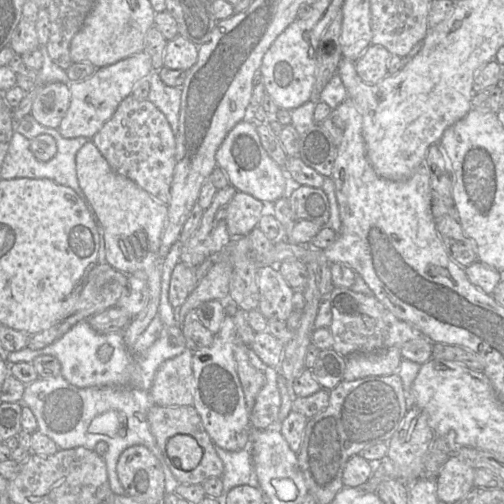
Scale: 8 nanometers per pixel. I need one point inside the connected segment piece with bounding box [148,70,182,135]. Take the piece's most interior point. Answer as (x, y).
(167, 99)

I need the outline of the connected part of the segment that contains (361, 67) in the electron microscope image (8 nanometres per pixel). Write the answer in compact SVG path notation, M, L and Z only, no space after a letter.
M371 44L355 61L359 77L368 84L376 84L388 74L391 53L383 46Z

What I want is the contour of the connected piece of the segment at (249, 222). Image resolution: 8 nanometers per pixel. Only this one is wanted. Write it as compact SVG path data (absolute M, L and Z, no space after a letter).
M237 191L227 208L227 229L232 237L242 237L248 235L258 226L261 216L269 211L272 202L262 202L252 195Z

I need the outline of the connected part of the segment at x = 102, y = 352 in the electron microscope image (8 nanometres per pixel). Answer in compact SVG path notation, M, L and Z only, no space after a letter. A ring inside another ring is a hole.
M177 240L171 246L167 256L163 259L161 294L158 307L158 316L163 323L163 329L157 340L141 354L132 355L131 350L125 345L121 332L109 334L98 333L91 328L88 320L82 320L55 342L44 348L33 350L25 347L19 351L4 353L6 362L9 365L17 362L32 363L38 356L51 355L61 364L60 375L76 387L130 385L144 391L150 391L155 374L164 361L180 355L186 349L190 349L193 352L199 349L191 338L186 339L184 337L182 328L174 317L175 308L172 307L168 298L171 274L176 264L180 262L182 245L180 240ZM172 337L177 338L179 341L178 345L172 345L170 343L170 338Z

